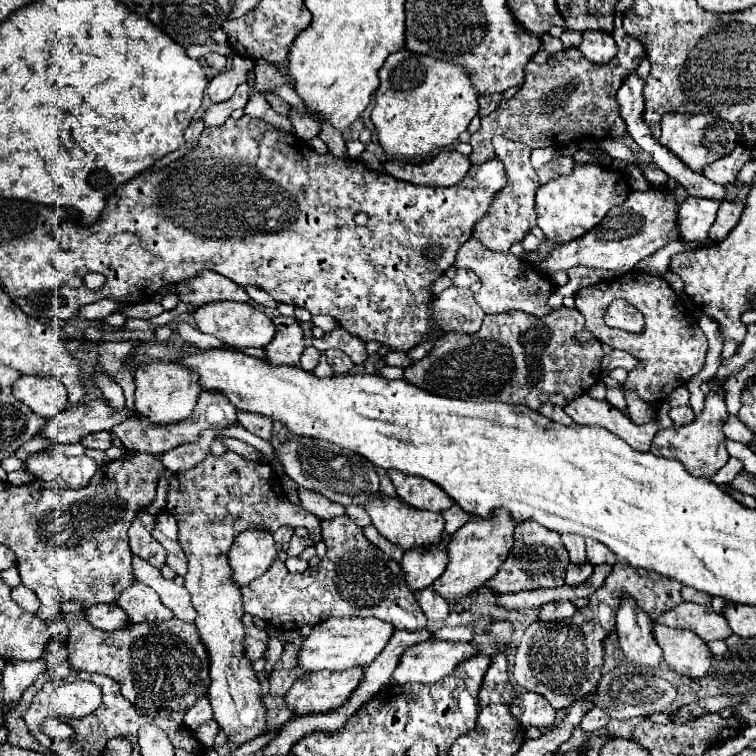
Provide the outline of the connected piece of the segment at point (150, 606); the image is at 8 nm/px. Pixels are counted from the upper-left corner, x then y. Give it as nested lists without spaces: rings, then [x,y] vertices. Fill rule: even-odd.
[[[138,582],[128,586],[124,592],[120,592],[120,596],[116,598],[116,604],[124,608],[130,626],[142,624],[142,622],[154,622],[154,620],[164,622],[174,616],[172,610],[168,610],[148,586]]]

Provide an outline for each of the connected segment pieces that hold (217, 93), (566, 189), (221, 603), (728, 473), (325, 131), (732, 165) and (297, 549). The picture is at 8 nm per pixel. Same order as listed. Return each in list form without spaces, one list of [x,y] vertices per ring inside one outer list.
[[[232,56],[232,68],[226,70],[226,72],[220,72],[218,76],[214,76],[214,78],[210,80],[210,84],[208,84],[208,94],[210,94],[210,100],[212,100],[212,102],[226,102],[226,100],[234,94],[234,90],[238,88],[238,84],[246,82],[248,72],[252,69],[252,66],[250,62],[244,59],[250,58],[244,58],[244,56]]]
[[[574,164],[572,174],[560,176],[556,180],[550,180],[548,184],[542,184],[536,192],[536,214],[538,214],[538,226],[542,228],[544,236],[566,244],[572,242],[586,232],[590,232],[606,214],[610,208],[622,204],[630,194],[630,184],[622,172],[612,172],[600,168],[600,164]]]
[[[230,450],[222,456],[208,454],[188,472],[170,476],[166,510],[178,522],[178,540],[188,560],[184,586],[198,612],[196,628],[210,656],[212,684],[208,698],[214,718],[230,742],[250,742],[266,732],[266,708],[260,700],[258,676],[252,672],[250,660],[244,658],[244,624],[240,620],[244,610],[240,588],[232,580],[232,568],[228,568],[228,550],[236,534],[252,528],[276,532],[280,526],[304,526],[310,538],[320,542],[320,520],[312,516],[312,512],[292,504],[284,492],[280,492],[280,482],[268,462],[256,464]]]
[[[730,457],[725,466],[722,467],[716,476],[713,476],[711,479],[716,482],[717,485],[722,484],[722,482],[730,482],[738,472],[742,470],[742,462],[736,460],[734,457]]]
[[[320,122],[320,138],[328,144],[330,152],[334,156],[348,156],[346,154],[346,144],[344,144],[344,138],[342,138],[342,132],[336,132],[336,128],[332,128],[332,124],[328,122]]]
[[[738,144],[728,156],[716,160],[716,164],[708,164],[708,168],[704,168],[702,176],[706,176],[708,180],[712,180],[716,184],[734,182],[740,168],[744,166],[744,158],[750,158],[750,150],[742,144]]]
[[[292,536],[290,540],[290,548],[288,548],[288,556],[300,556],[304,552],[306,546],[310,546],[312,542],[304,540],[304,538],[298,538],[298,536]]]

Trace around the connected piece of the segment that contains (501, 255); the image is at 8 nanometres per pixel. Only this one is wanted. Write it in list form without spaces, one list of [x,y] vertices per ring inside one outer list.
[[[470,238],[462,244],[462,248],[456,252],[456,266],[458,268],[472,268],[482,286],[476,292],[476,300],[482,306],[486,314],[498,314],[506,310],[522,310],[534,316],[546,316],[552,312],[548,308],[548,296],[556,290],[556,284],[548,274],[544,274],[538,266],[530,264],[524,258],[516,258],[512,252],[492,252],[490,248],[484,248],[480,240]]]

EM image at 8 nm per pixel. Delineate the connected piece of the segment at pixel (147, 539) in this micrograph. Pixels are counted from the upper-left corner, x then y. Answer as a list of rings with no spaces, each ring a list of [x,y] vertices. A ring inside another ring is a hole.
[[[138,512],[132,526],[130,526],[130,550],[134,556],[144,558],[148,564],[162,568],[166,552],[164,548],[152,540],[152,528],[154,528],[156,516],[148,512]]]

